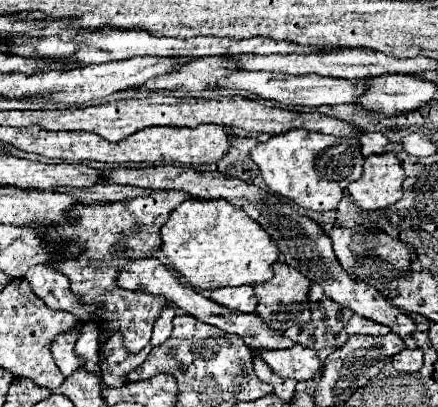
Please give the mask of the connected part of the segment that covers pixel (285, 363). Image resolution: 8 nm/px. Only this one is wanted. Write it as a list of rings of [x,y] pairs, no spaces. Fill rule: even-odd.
[[[294,344],[288,350],[256,350],[256,354],[272,368],[274,374],[280,374],[280,378],[312,380],[322,374],[316,350],[302,344]]]

